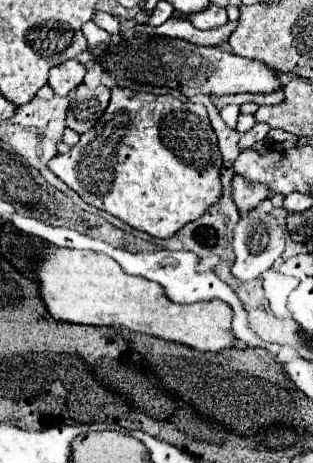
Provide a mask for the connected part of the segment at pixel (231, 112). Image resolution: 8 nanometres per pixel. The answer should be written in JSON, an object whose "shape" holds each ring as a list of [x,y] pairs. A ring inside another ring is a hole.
{"shape":[[[224,106],[224,108],[220,110],[220,116],[222,116],[224,124],[226,124],[230,130],[236,130],[238,114],[240,114],[240,106]]]}

